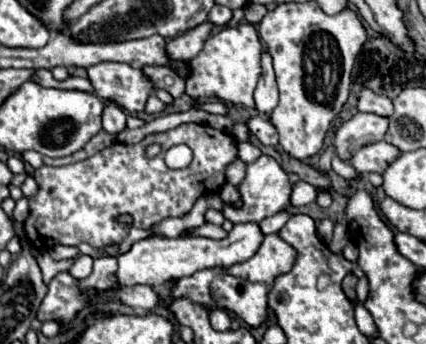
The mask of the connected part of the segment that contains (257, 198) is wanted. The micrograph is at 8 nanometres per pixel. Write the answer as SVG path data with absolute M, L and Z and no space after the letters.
M261 156L255 162L247 164L245 178L237 186L241 194L241 206L233 206L229 202L223 202L223 216L231 220L233 224L247 224L247 222L261 222L263 218L269 218L281 210L287 210L291 206L291 184L279 162L271 156Z

